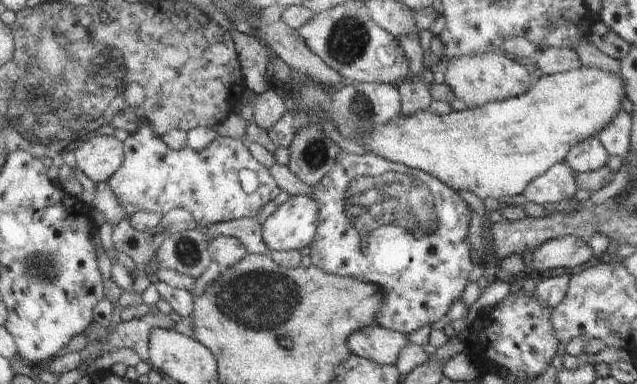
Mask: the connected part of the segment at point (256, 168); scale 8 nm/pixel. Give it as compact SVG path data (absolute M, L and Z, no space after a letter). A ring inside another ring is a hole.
M142 125L137 132L130 134L125 143L125 164L107 181L115 191L118 203L122 204L127 213L126 218L132 217L141 211L149 211L165 216L178 208L190 211L196 218L200 227L210 224L219 224L239 220L242 218L256 219L260 215L260 209L274 201L283 192L274 176L266 169L256 157L248 151L248 144L245 140L218 136L214 143L206 149L196 151L190 146L184 149L172 149L150 126ZM251 169L258 177L259 185L251 194L246 193L240 185L240 171Z

